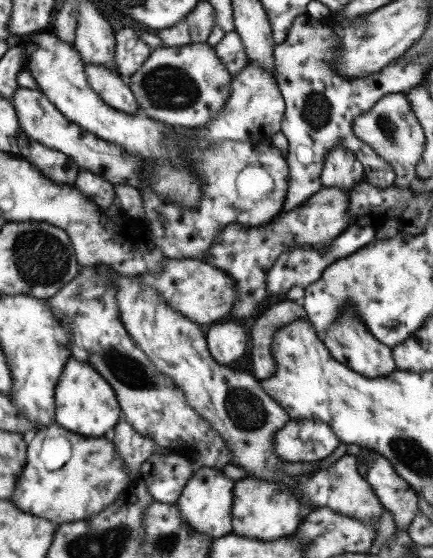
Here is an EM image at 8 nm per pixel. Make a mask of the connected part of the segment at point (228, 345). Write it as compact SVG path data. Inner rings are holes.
M213 323L204 327L206 347L217 364L231 366L245 352L247 334L238 323Z

